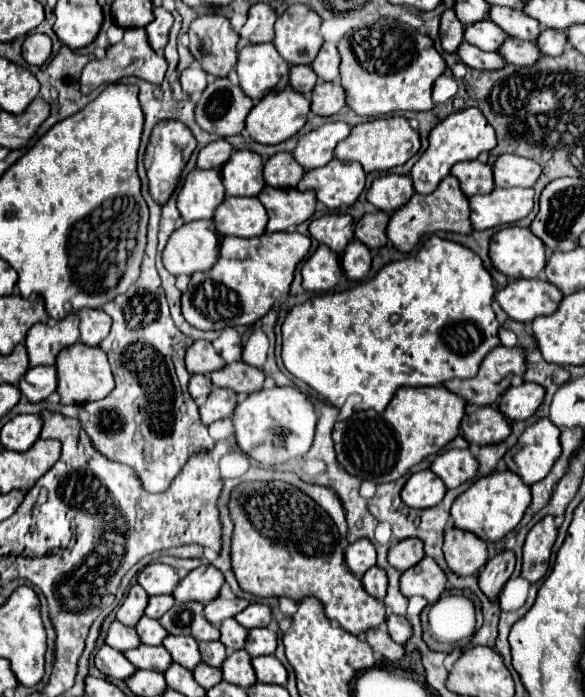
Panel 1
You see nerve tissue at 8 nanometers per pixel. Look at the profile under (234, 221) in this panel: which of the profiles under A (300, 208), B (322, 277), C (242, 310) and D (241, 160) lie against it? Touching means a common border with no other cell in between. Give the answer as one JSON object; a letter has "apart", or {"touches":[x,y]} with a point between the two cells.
{"A":{"touches":[265,210]},"B":"apart","C":{"touches":[243,237]},"D":{"touches":[241,196]}}

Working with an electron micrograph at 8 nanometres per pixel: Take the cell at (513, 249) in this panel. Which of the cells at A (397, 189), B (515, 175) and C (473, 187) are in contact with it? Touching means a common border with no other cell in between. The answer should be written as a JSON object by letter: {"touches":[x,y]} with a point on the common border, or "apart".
{"A":"apart","B":"apart","C":"apart"}

